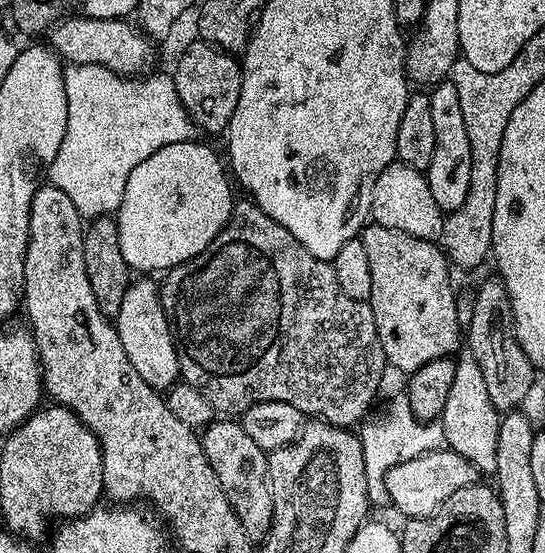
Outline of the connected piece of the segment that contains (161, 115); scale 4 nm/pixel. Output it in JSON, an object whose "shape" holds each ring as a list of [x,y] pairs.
{"shape":[[[67,64],[64,67],[69,118],[61,150],[57,150],[57,158],[53,158],[49,169],[49,180],[73,201],[79,216],[94,218],[118,213],[121,198],[125,198],[125,182],[129,182],[129,174],[133,174],[134,168],[141,166],[149,154],[157,154],[157,150],[165,146],[185,142],[196,135],[194,122],[189,118],[185,106],[181,106],[174,79],[170,75],[151,75],[128,78],[96,64]]]}

